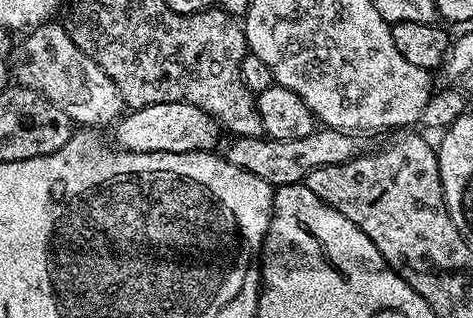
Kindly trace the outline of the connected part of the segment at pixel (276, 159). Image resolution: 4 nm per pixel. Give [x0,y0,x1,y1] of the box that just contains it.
[223,127,363,186]

